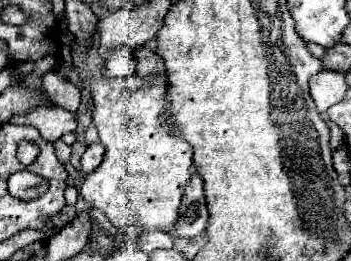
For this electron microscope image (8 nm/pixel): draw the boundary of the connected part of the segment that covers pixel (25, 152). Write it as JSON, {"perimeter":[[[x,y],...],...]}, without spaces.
{"perimeter":[[[22,143],[20,151],[18,151],[18,159],[22,163],[32,163],[36,159],[36,147],[32,143]]]}

